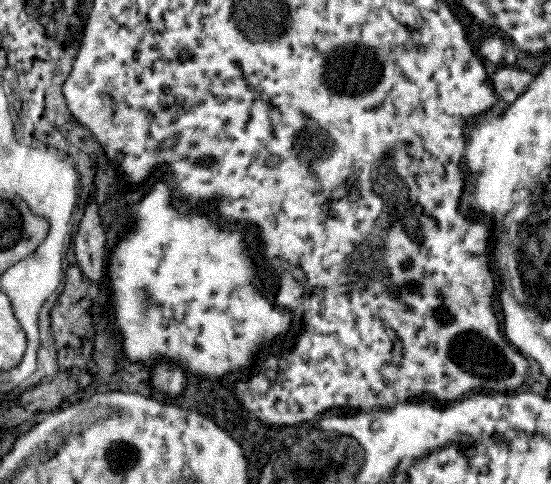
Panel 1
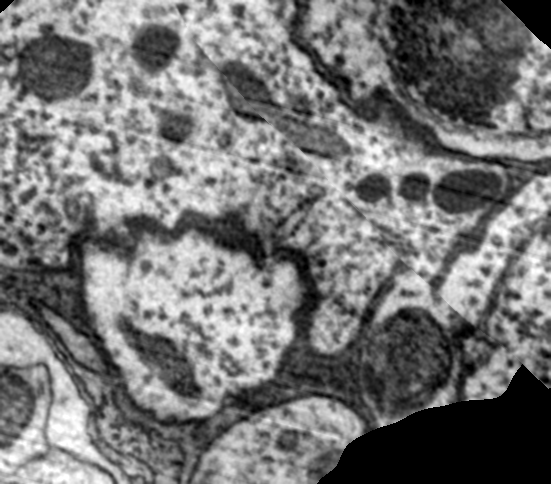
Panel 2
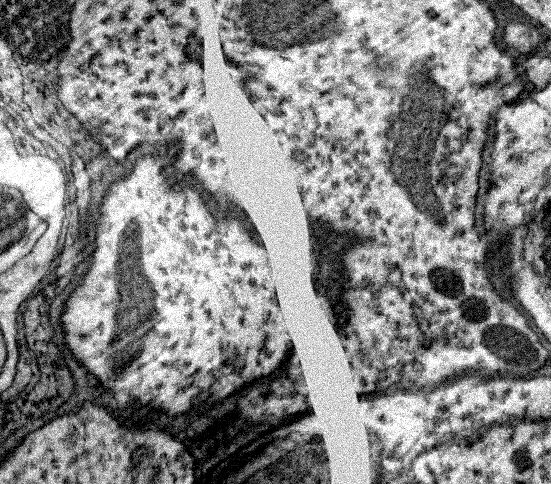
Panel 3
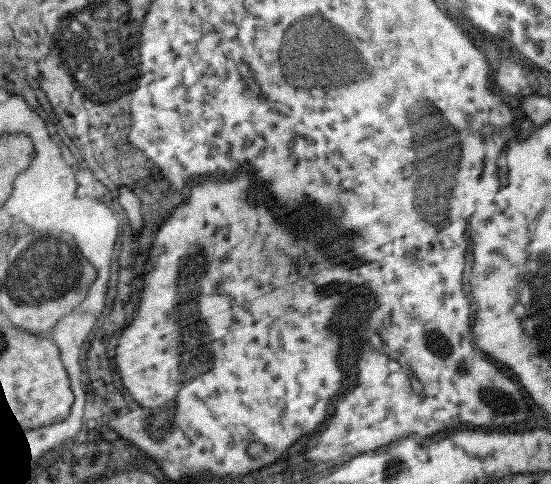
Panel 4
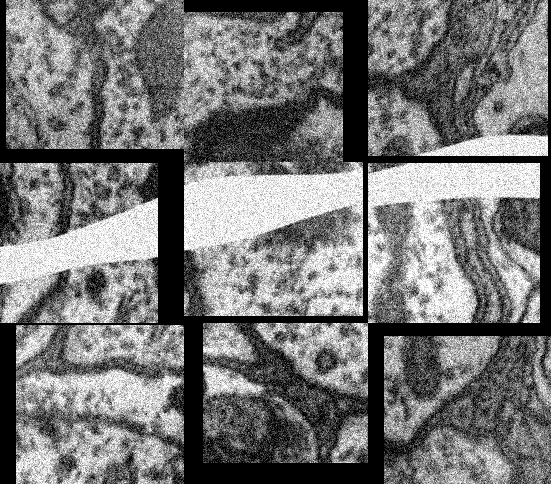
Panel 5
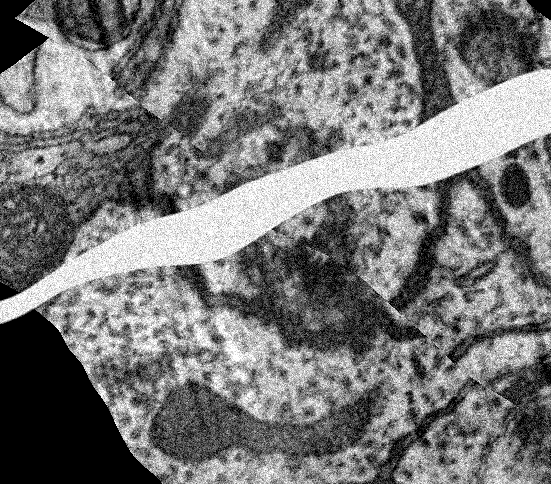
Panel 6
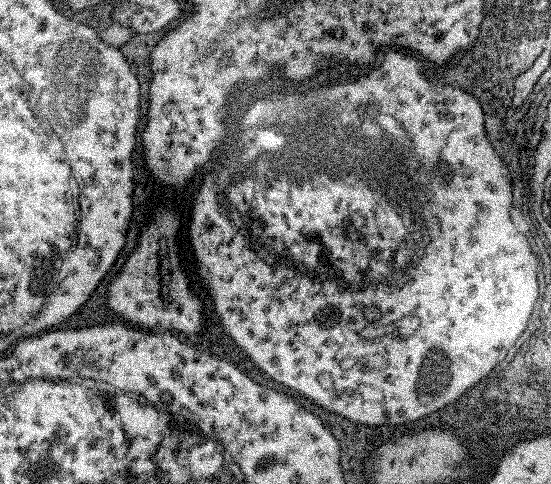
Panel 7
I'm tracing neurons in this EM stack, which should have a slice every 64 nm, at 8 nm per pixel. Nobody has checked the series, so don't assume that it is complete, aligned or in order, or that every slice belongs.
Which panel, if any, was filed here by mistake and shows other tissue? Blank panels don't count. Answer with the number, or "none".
none

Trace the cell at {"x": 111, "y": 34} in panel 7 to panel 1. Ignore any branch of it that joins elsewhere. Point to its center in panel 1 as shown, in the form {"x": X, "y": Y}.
{"x": 508, "y": 83}

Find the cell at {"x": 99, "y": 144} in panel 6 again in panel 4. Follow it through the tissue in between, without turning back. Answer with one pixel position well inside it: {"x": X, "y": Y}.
{"x": 126, "y": 201}

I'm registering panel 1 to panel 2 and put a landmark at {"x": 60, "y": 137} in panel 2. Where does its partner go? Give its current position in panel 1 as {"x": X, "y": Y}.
{"x": 222, "y": 70}

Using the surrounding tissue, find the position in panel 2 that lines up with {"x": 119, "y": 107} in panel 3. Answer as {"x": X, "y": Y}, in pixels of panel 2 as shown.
{"x": 20, "y": 220}

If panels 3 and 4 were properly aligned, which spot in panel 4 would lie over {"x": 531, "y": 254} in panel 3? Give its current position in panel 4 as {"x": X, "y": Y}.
{"x": 519, "y": 310}

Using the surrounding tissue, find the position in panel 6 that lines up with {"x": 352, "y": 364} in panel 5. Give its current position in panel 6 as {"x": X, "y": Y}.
{"x": 361, "y": 20}

